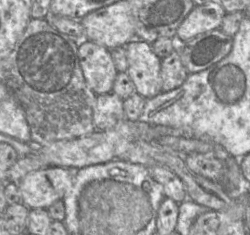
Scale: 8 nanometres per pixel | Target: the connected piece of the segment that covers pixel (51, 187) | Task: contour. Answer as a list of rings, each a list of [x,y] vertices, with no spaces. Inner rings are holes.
[[[47,166],[27,174],[17,183],[21,203],[29,209],[48,209],[70,189],[74,171]]]

